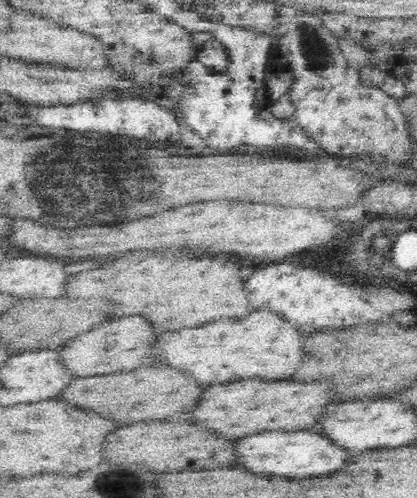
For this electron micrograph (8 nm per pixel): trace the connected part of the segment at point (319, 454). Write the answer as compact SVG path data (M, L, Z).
M270 430L236 440L240 446L240 465L256 474L275 474L286 478L308 478L330 474L352 462L354 454L340 448L338 442L318 430Z

